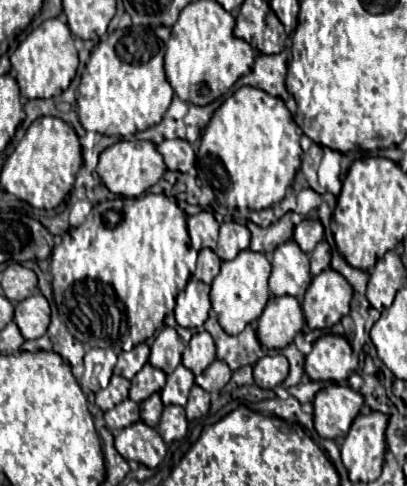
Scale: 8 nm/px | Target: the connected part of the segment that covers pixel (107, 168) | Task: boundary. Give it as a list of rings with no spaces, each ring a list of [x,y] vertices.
[[[120,140],[120,142],[108,146],[100,154],[100,162],[96,166],[96,172],[98,172],[100,180],[106,184],[106,188],[112,194],[126,196],[126,198],[142,196],[150,186],[154,186],[160,180],[164,170],[166,170],[166,164],[162,160],[162,154],[156,150],[156,146],[152,142],[146,142],[146,140],[134,140],[134,142]]]

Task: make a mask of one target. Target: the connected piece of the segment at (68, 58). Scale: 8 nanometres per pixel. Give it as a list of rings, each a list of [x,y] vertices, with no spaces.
[[[60,18],[42,22],[16,48],[16,52],[10,56],[10,62],[24,98],[52,98],[60,94],[68,88],[78,68],[78,52],[74,48],[74,36],[68,30],[68,24]]]

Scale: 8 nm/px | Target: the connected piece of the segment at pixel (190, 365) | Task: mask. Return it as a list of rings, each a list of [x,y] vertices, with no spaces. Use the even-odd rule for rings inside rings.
[[[200,330],[192,336],[182,354],[182,364],[194,374],[201,374],[216,360],[216,348],[212,336],[206,330]]]

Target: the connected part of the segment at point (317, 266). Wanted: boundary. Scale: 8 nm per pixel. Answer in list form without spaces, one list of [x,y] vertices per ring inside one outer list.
[[[322,240],[310,254],[310,272],[312,272],[312,276],[316,276],[322,270],[326,270],[328,266],[330,266],[330,246],[326,240]]]

